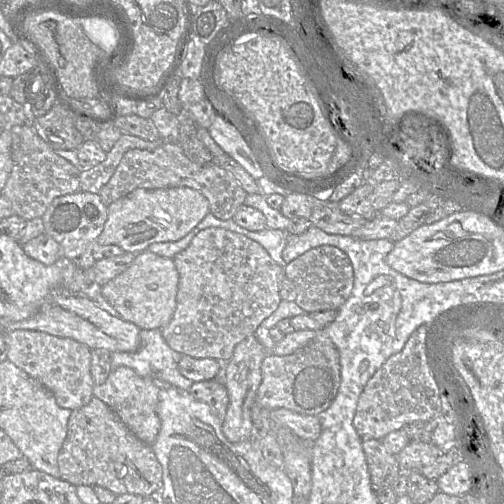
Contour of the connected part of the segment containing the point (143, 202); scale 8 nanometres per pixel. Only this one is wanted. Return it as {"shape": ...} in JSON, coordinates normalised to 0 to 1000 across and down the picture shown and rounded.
{"shape":[[[377,371],[272,373],[214,409],[212,437],[190,474],[194,486],[234,486],[248,500],[278,502],[310,480],[369,468],[417,421],[411,393]]]}

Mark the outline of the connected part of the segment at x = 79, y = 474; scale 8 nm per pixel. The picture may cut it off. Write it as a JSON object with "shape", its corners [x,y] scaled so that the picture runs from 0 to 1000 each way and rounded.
{"shape":[[[185,786],[175,802],[145,813],[135,857],[115,901],[119,948],[147,964],[200,964],[226,980],[274,980],[284,986],[323,966],[323,933],[304,889],[272,869],[228,817]]]}

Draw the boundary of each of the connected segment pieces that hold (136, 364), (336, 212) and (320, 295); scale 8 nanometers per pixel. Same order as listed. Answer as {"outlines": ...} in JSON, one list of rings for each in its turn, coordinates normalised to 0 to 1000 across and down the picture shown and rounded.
{"outlines":[[[[280,653],[278,675],[278,687],[266,698],[220,698],[220,736],[250,726],[276,746],[375,776],[385,758],[355,736],[353,716],[361,702],[337,690],[319,655]]],[[[627,395],[613,435],[619,446],[653,464],[696,466],[730,437],[710,425],[687,425],[671,401]]],[[[641,486],[619,492],[563,530],[563,546],[585,565],[585,599],[607,621],[671,615],[692,591],[702,567],[702,534],[692,508],[677,494]]]]}

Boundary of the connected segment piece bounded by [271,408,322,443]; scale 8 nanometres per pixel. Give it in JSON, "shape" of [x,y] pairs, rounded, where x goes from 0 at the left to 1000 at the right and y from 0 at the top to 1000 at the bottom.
{"shape":[[[548,810],[538,813],[538,827],[560,843],[569,845],[607,879],[621,879],[639,855],[629,823],[595,821],[573,812]]]}

